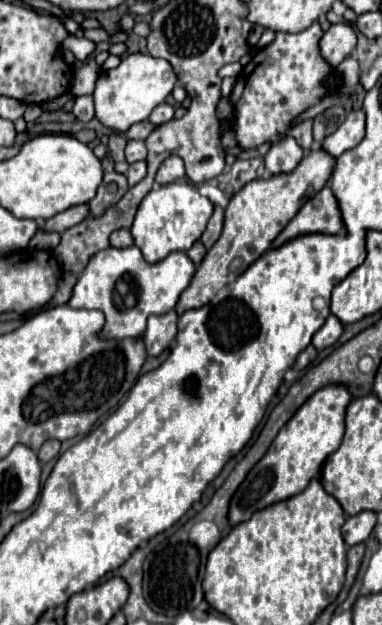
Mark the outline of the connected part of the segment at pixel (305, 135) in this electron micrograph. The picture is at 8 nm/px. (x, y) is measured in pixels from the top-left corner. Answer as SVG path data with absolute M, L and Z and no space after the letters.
M312 119L302 121L298 127L294 127L294 129L290 131L290 135L300 143L302 149L308 151L308 149L312 147Z

